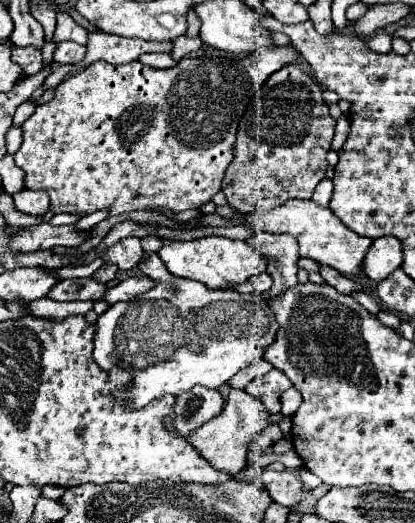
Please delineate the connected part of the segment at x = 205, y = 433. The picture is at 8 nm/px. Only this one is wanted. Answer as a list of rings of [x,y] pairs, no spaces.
[[[231,390],[221,414],[211,418],[203,426],[199,426],[199,430],[193,430],[187,436],[187,440],[193,442],[193,446],[197,446],[199,454],[207,462],[211,462],[211,466],[215,466],[215,470],[223,470],[225,474],[239,474],[247,464],[247,460],[245,460],[247,448],[253,442],[253,438],[269,424],[267,418],[269,418],[269,412],[265,410],[265,406],[259,400],[255,400],[245,390]]]

